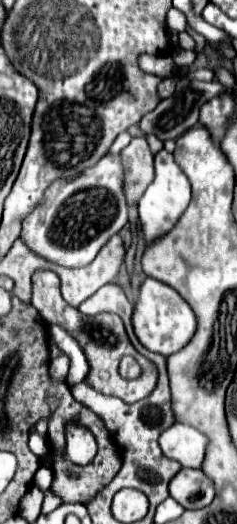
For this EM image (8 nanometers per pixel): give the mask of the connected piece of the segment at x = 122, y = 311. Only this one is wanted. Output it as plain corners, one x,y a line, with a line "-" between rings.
108,283
108,285
104,285
102,289
98,289
92,297
88,297
80,307
78,307
82,313
86,313
86,315
98,315
98,313
102,313
102,311
112,311
112,313
116,313
116,315
120,315
122,317
122,321
124,321
124,327
126,327
126,333
128,333
128,337
130,337
130,341
132,341
132,345
142,353
142,351
146,351
142,345
140,345
140,341
136,339
136,335
132,333
132,323
130,323
130,317
132,317
132,303
128,301
128,297
124,295
124,291
116,285
116,283

